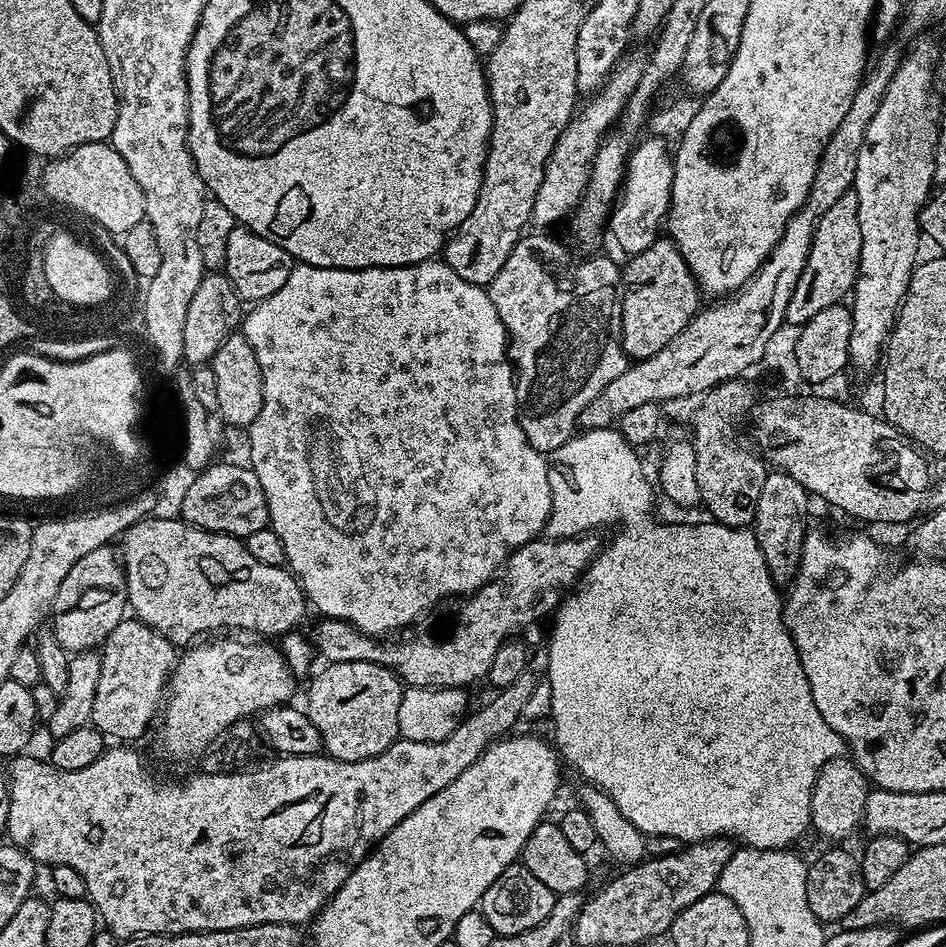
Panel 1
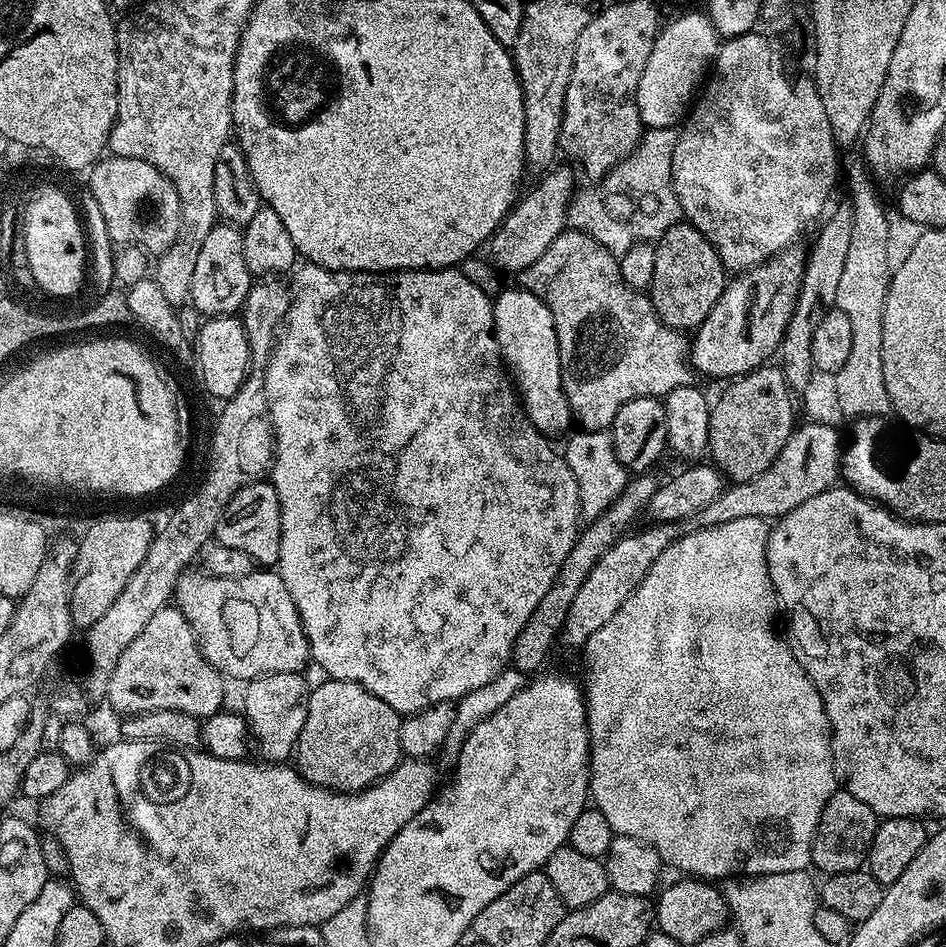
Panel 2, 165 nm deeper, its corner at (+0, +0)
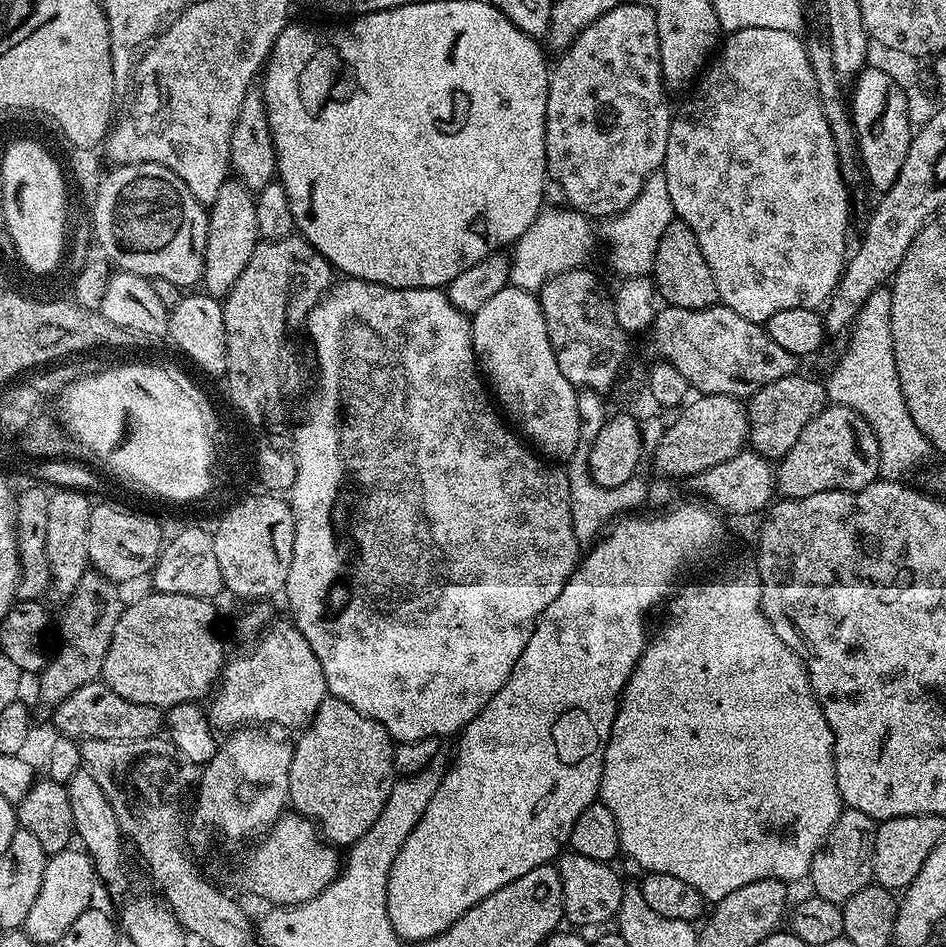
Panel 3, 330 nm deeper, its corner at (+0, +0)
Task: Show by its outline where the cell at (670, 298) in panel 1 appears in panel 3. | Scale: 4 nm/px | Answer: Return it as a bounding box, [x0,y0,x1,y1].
[651,218,717,308]

